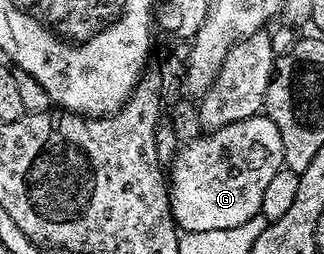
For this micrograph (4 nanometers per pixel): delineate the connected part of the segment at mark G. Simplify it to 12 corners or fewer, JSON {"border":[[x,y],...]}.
{"border":[[266,115],[213,129],[170,167],[183,232],[238,228],[284,168]]}

